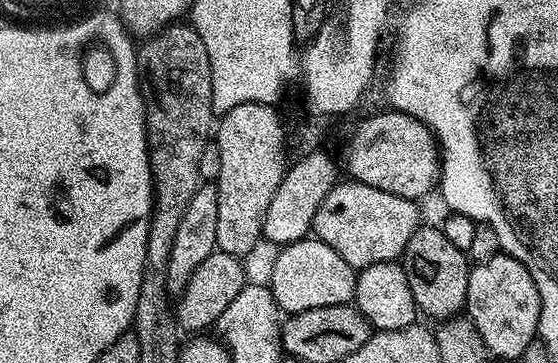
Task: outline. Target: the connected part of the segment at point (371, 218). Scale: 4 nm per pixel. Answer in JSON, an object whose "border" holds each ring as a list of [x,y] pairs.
{"border":[[[339,181],[328,196],[316,208],[312,227],[313,237],[319,238],[344,259],[349,266],[358,262],[380,264],[401,259],[402,250],[408,244],[408,236],[420,224],[415,199],[392,196],[392,192],[380,192],[363,182]]]}

